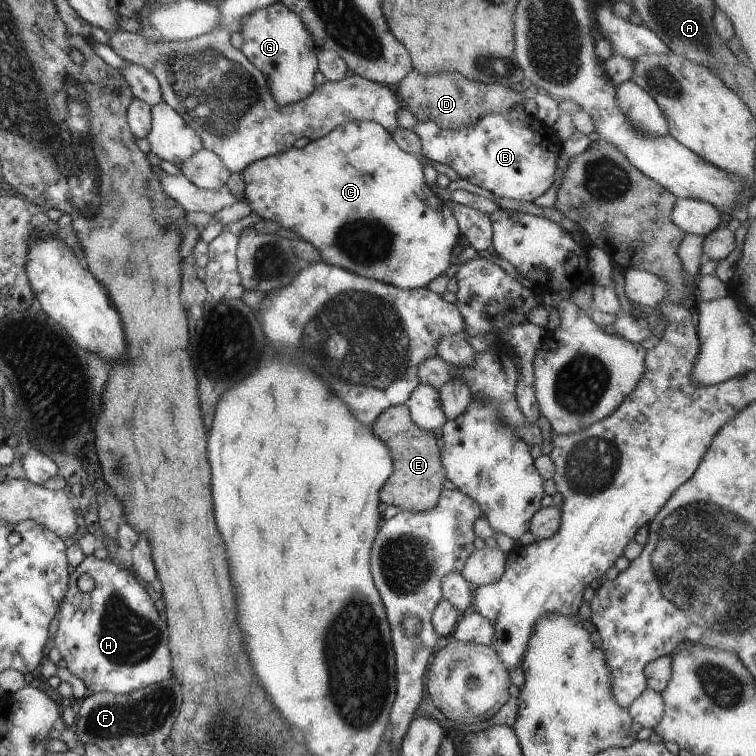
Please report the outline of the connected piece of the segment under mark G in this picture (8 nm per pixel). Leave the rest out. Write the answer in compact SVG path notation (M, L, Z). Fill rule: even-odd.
M275 1L267 8L252 12L243 25L237 27L243 44L239 50L265 76L271 96L277 106L287 106L307 98L314 89L317 68L317 50L309 32L297 14Z

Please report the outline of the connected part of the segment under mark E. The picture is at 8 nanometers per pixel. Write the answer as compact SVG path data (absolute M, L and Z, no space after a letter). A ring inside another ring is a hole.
M405 403L382 410L371 424L371 428L373 434L389 449L393 468L389 478L379 489L378 500L387 506L394 506L399 511L423 512L433 508L446 479L433 431L417 428Z

